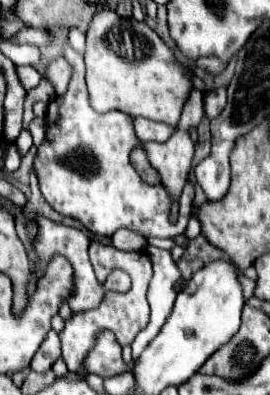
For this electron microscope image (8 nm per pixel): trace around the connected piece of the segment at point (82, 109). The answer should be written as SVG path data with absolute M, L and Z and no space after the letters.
M66 45L64 57L72 63L74 75L68 91L48 105L46 137L38 147L34 161L42 195L54 211L64 217L78 219L94 235L112 235L118 227L130 227L146 239L182 235L194 201L192 183L187 180L178 201L178 217L176 221L170 221L172 199L166 189L161 184L152 187L144 183L128 161L130 151L140 147L132 129L132 117L118 111L104 115L94 111L86 93L82 55L74 53L72 47Z

